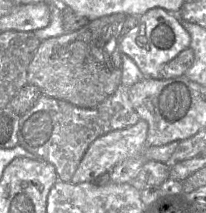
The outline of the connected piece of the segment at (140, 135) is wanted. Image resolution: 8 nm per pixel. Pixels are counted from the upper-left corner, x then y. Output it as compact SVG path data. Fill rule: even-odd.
M140 119L132 126L114 130L96 138L87 148L70 182L74 184L93 182L100 175L110 172L118 163L134 156L144 156L147 161L170 164L171 156L180 141L173 141L162 146L147 146L147 132L147 122Z

